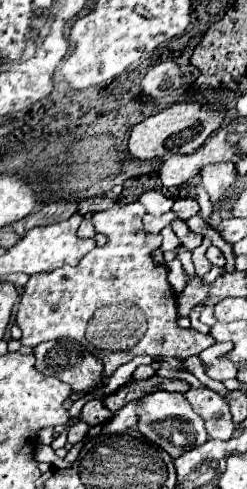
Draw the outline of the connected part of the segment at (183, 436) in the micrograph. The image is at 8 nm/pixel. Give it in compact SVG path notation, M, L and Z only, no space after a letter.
M156 391L142 399L142 407L138 411L138 431L158 447L162 447L172 459L180 457L180 453L186 453L188 449L194 449L196 445L202 445L208 439L208 433L204 429L204 421L200 415L194 413L192 405L186 401L182 393L168 393L168 391Z

